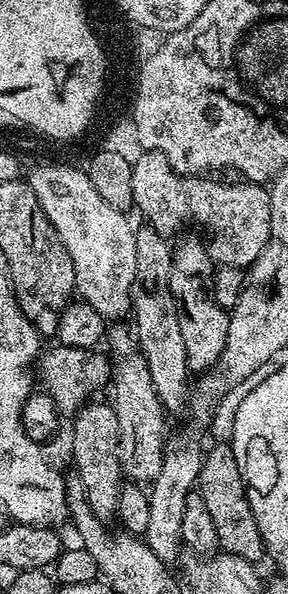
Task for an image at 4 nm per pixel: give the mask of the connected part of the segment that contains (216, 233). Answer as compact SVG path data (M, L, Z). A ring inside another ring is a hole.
M144 150L136 164L132 165L134 174L134 208L145 216L147 227L158 230L158 234L165 238L172 238L176 228L183 226L187 220L201 224L208 231L206 247L208 255L217 265L225 264L235 268L247 269L262 254L266 242L270 238L270 202L268 188L264 184L251 182L236 182L240 184L223 184L220 178L204 180L203 175L180 176L170 166L168 159L161 152Z

